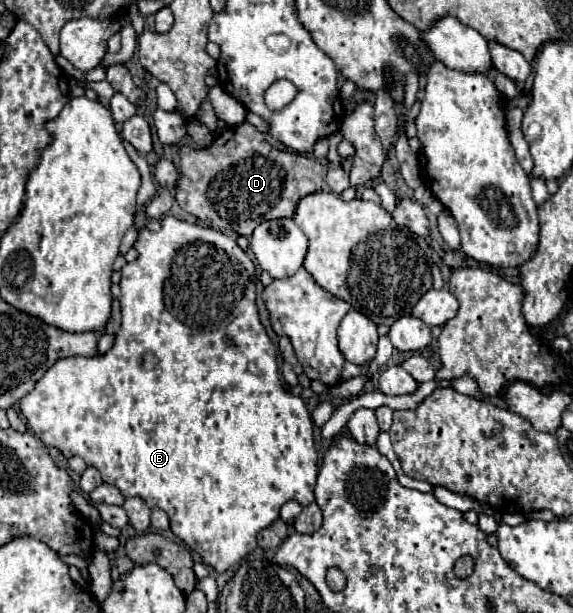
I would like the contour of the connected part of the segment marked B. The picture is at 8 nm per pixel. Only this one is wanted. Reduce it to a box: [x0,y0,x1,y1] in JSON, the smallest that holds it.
[20,216,318,572]

